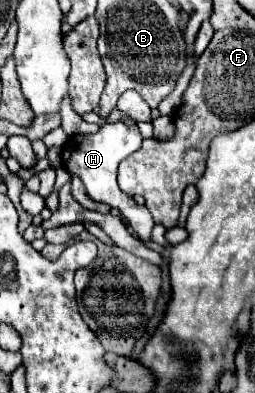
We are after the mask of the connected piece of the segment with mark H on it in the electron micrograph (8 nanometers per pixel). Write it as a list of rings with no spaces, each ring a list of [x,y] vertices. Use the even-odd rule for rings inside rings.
[[[104,124],[100,126],[100,132],[96,134],[80,134],[80,136],[72,136],[66,140],[64,148],[62,148],[62,162],[66,166],[66,170],[74,176],[80,176],[80,180],[84,182],[88,196],[96,202],[104,202],[110,204],[112,208],[116,208],[124,218],[128,218],[130,228],[138,234],[140,240],[148,240],[150,238],[150,230],[154,226],[154,218],[148,212],[146,206],[136,204],[136,200],[128,194],[124,194],[118,184],[116,184],[116,174],[118,174],[118,166],[124,158],[128,158],[132,152],[136,152],[142,144],[142,136],[138,132],[138,128],[128,128],[124,124]]]

